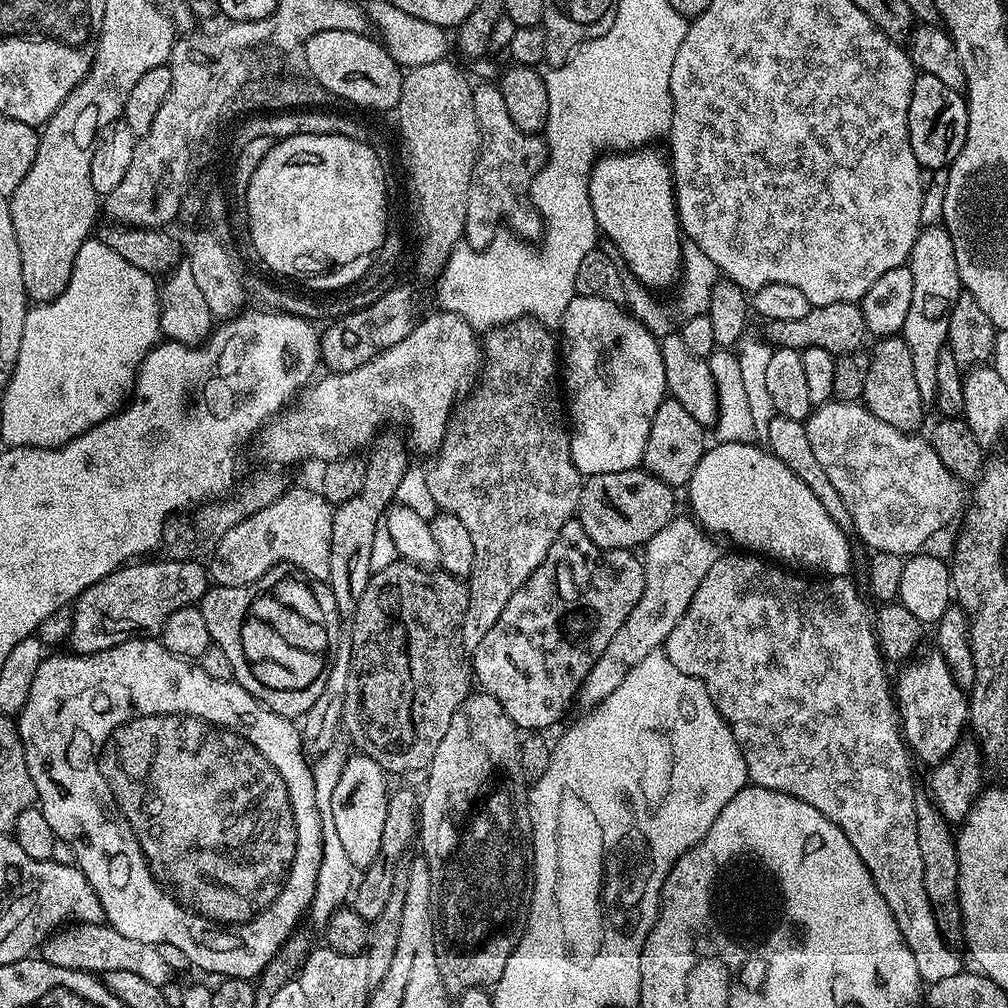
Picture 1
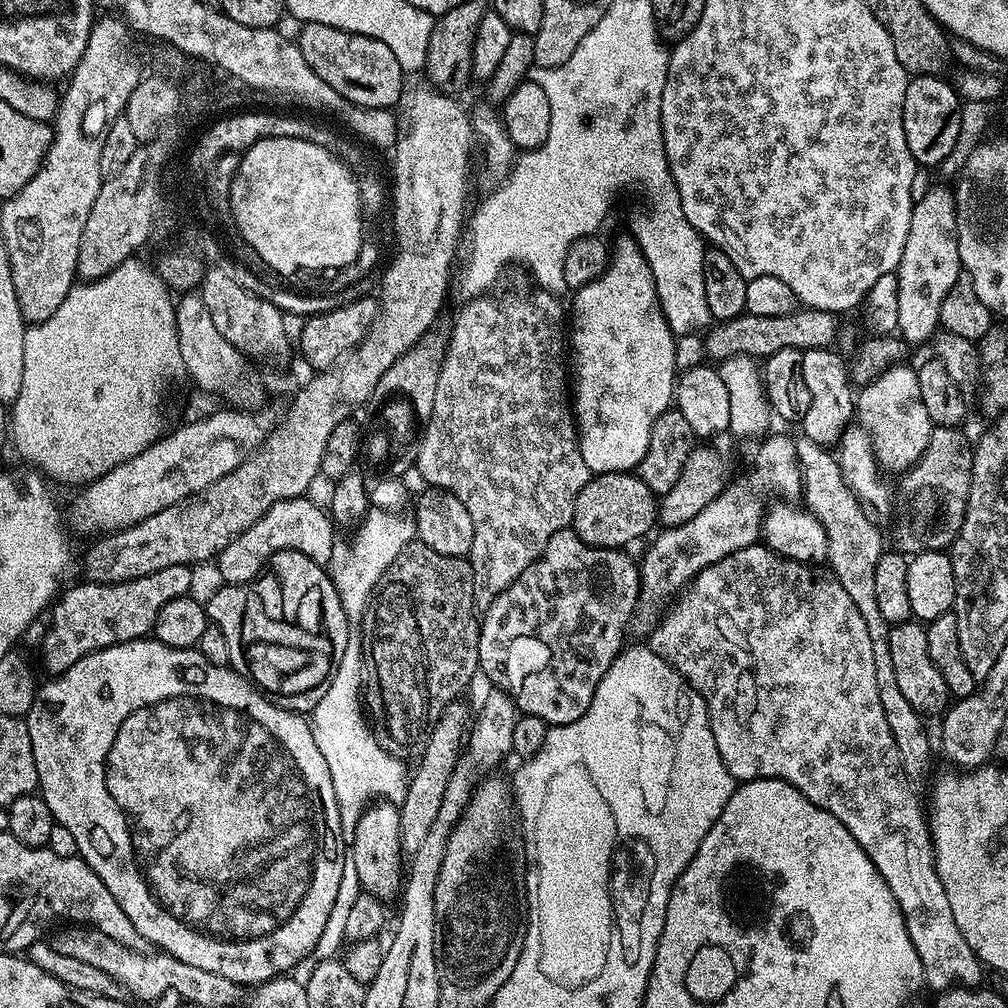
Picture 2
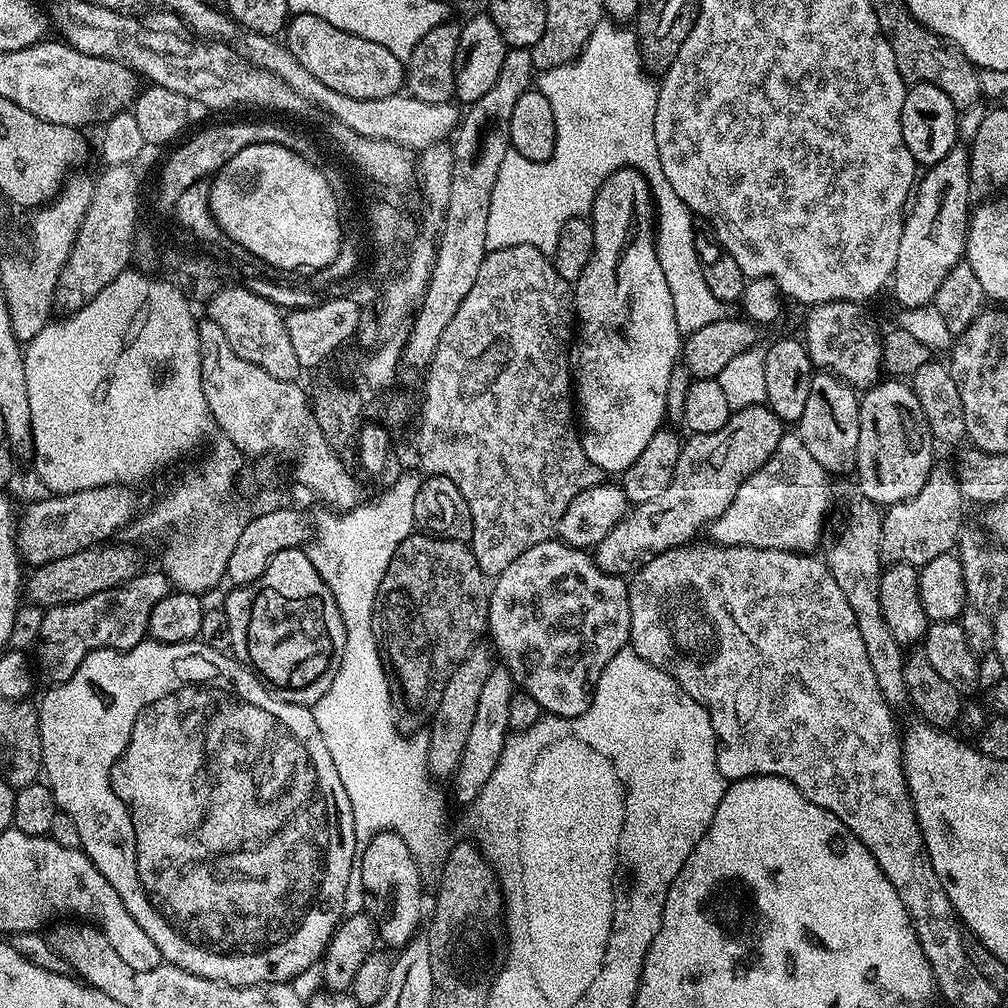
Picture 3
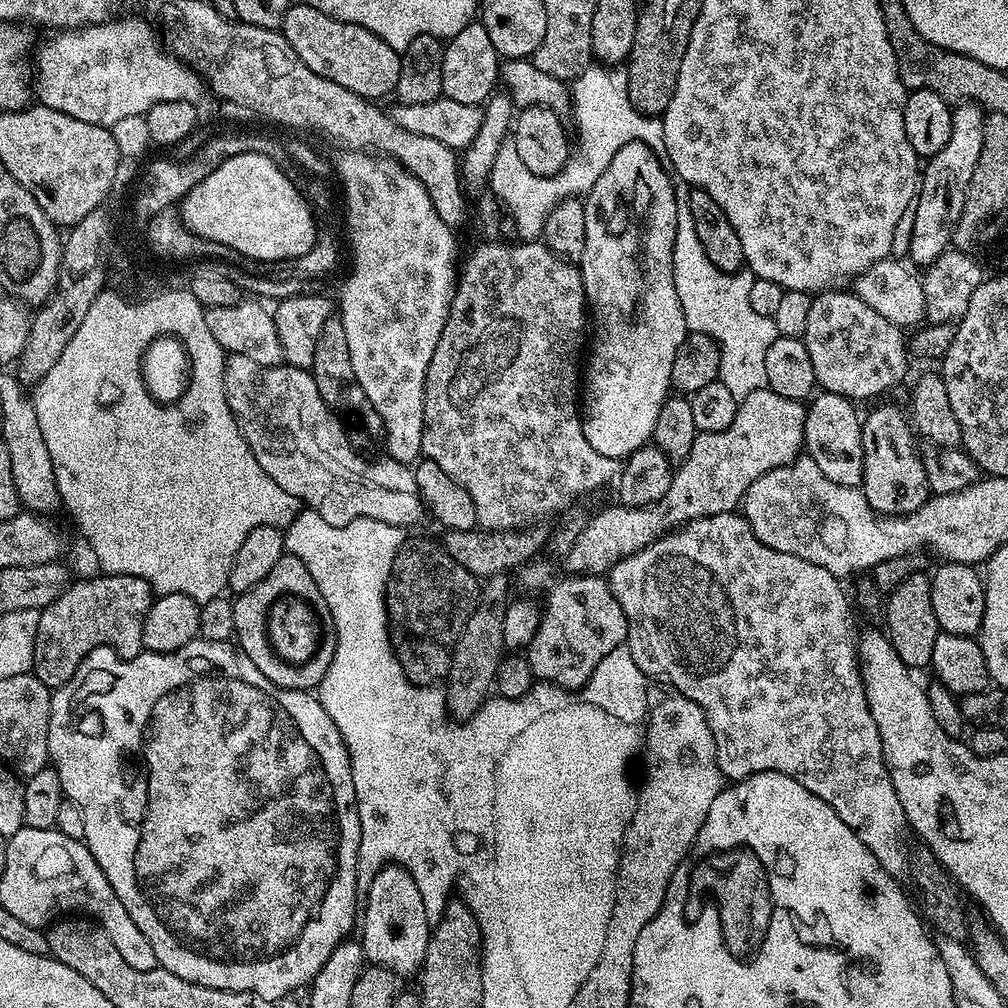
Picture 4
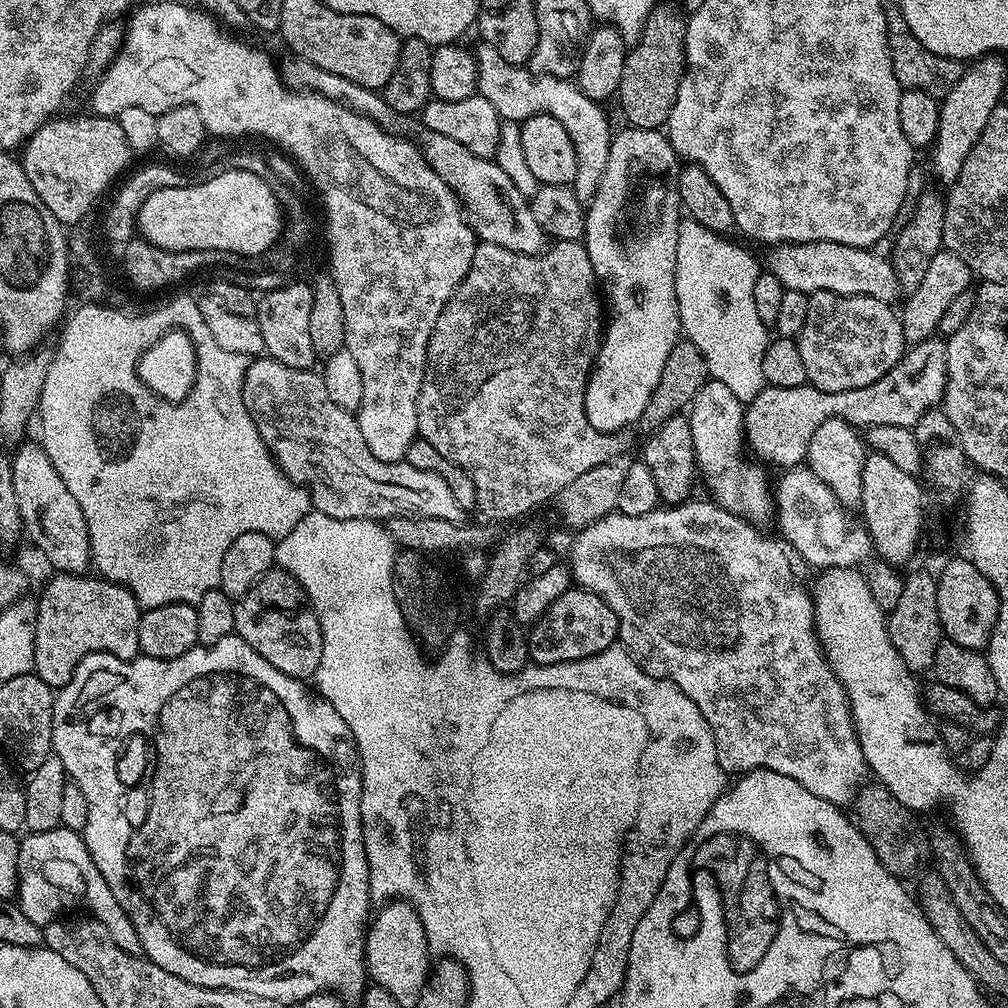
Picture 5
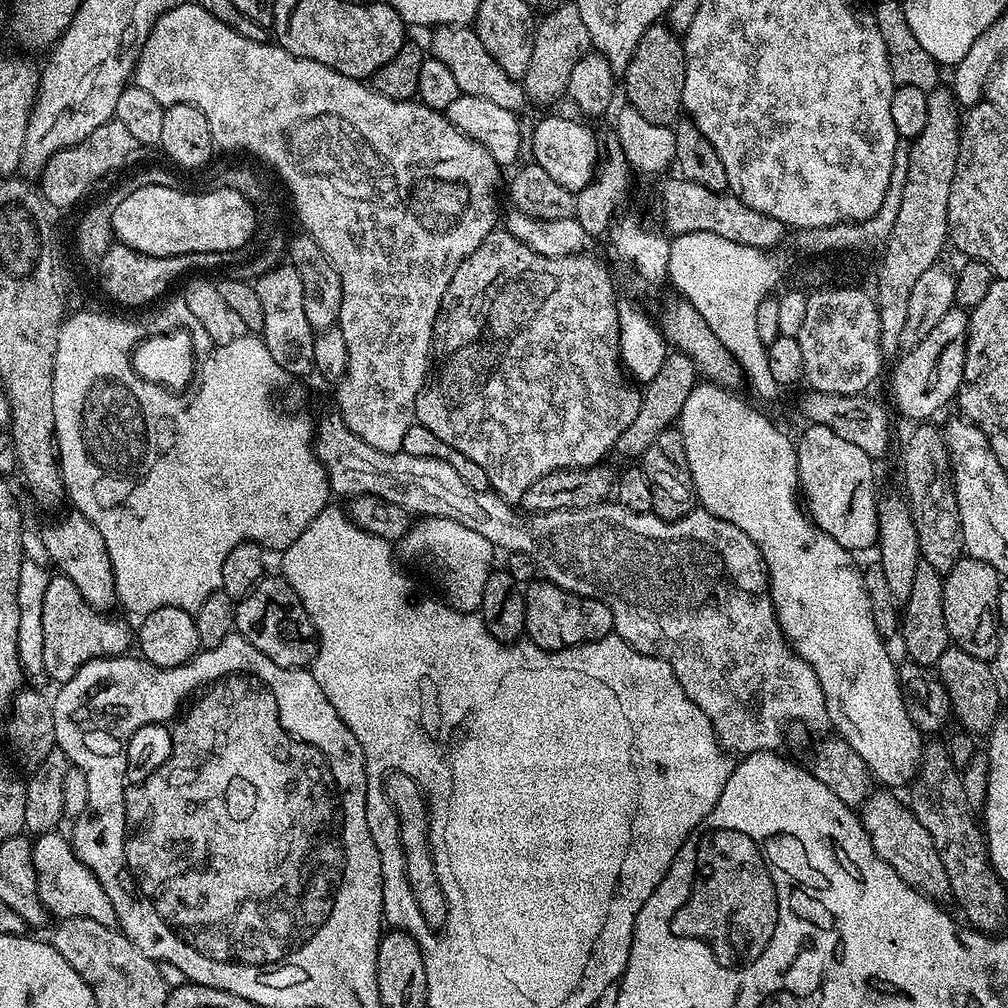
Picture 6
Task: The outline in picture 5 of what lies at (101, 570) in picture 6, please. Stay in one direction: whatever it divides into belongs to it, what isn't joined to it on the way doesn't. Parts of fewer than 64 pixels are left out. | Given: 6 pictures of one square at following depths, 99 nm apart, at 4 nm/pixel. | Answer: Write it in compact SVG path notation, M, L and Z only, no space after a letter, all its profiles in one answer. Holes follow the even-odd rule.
M21 443L10 456L14 498L18 498L18 514L24 523L23 531L36 542L37 550L48 559L49 566L56 568L52 570L57 573L87 573L92 564L92 547L82 506L78 506L78 498L66 490L66 482L62 482L58 470L54 470L43 443L28 443Z

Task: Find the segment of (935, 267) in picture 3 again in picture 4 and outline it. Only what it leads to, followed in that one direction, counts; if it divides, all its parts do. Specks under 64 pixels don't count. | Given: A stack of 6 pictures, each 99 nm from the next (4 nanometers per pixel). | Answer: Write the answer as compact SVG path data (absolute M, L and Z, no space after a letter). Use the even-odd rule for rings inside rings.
M975 102L955 105L952 108L950 138L946 146L942 146L938 154L927 157L923 165L920 187L910 212L912 233L908 236L907 259L913 265L933 264L952 244L952 235L958 218L962 218L962 206L974 178L974 166L978 166L978 158L982 154L985 115L985 109Z

